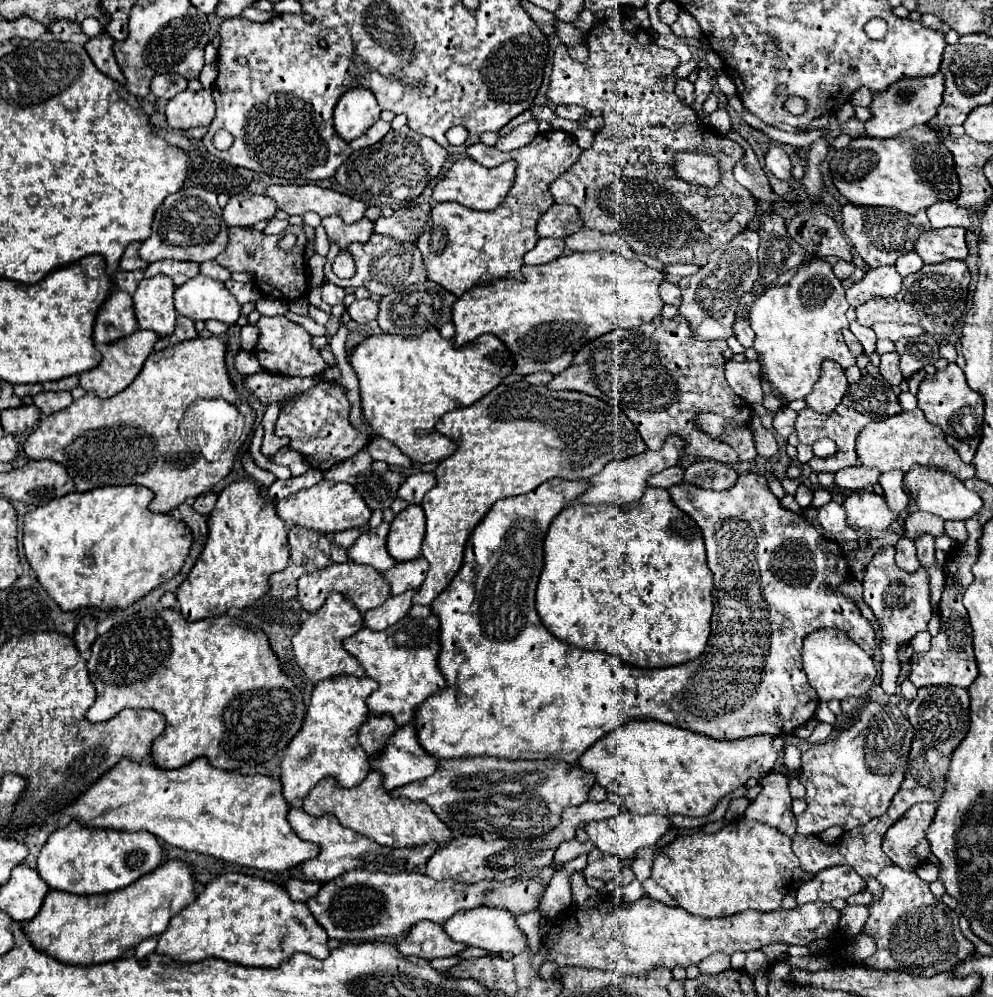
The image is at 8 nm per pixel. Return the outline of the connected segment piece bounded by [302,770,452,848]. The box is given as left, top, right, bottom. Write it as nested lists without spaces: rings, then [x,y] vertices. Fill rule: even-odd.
[[[372,770],[366,776],[366,780],[354,788],[340,788],[336,780],[324,778],[316,784],[316,788],[308,792],[302,808],[310,816],[322,816],[326,812],[334,812],[344,826],[364,834],[366,838],[376,840],[382,846],[404,848],[404,846],[418,846],[424,842],[432,842],[432,840],[440,844],[446,844],[452,840],[452,832],[448,830],[448,826],[432,812],[432,808],[426,802],[412,802],[404,796],[394,798],[384,788],[382,780],[384,776],[378,770]]]

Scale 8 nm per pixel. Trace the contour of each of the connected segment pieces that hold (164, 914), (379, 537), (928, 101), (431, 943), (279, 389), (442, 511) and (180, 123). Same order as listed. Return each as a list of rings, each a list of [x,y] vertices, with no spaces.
[[[170,860],[120,892],[110,892],[104,896],[72,896],[50,890],[38,916],[22,924],[22,928],[32,940],[34,948],[64,964],[110,962],[122,958],[142,940],[160,936],[168,928],[170,918],[176,914],[174,904],[178,904],[178,912],[182,912],[196,900],[194,882],[196,876],[190,864],[182,860]]]
[[[382,522],[378,528],[366,532],[356,540],[356,544],[348,550],[352,562],[364,562],[374,566],[378,572],[386,572],[396,564],[396,560],[386,550],[386,536],[388,536],[388,522]]]
[[[936,72],[932,76],[898,80],[896,84],[888,86],[884,92],[874,94],[872,104],[870,104],[872,118],[866,122],[864,136],[868,136],[868,138],[894,138],[902,130],[926,124],[936,114],[936,108],[940,106],[940,100],[942,100],[942,92],[944,92],[944,76],[940,76],[940,72]]]
[[[420,922],[416,924],[398,944],[396,948],[406,956],[418,956],[424,960],[444,958],[444,956],[456,956],[464,950],[464,944],[456,944],[454,940],[448,940],[444,936],[444,930],[440,924],[432,922]]]
[[[258,372],[246,376],[246,388],[260,398],[262,404],[274,404],[286,398],[294,398],[308,388],[316,384],[314,378],[292,378],[292,376],[280,376],[280,374],[268,374]]]
[[[524,380],[500,384],[476,404],[444,414],[438,422],[438,432],[456,440],[458,450],[438,464],[438,468],[434,470],[438,484],[422,500],[422,508],[426,512],[426,538],[422,544],[422,556],[428,560],[430,570],[412,600],[414,604],[432,604],[432,600],[452,582],[462,566],[468,536],[494,506],[494,502],[508,496],[532,492],[534,488],[552,478],[588,480],[614,458],[630,458],[646,450],[640,432],[618,406],[606,404],[582,392],[550,390],[546,386],[532,386]]]
[[[210,88],[200,92],[184,90],[166,104],[166,120],[174,130],[188,130],[196,126],[210,126],[214,120],[214,100]]]

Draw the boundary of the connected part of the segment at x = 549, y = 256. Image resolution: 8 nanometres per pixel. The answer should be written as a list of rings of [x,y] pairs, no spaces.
[[[540,238],[536,242],[536,246],[526,252],[524,256],[524,262],[526,264],[546,264],[546,262],[552,262],[554,258],[558,258],[560,254],[564,252],[564,240],[562,238]]]

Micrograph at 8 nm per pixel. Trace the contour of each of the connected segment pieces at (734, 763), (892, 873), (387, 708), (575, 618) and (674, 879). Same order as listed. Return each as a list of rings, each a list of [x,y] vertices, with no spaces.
[[[636,720],[626,726],[610,732],[602,740],[598,740],[592,748],[588,748],[578,766],[584,772],[594,774],[596,784],[614,792],[624,802],[626,810],[632,814],[682,814],[682,816],[708,816],[720,798],[730,794],[736,788],[742,788],[748,778],[766,776],[776,764],[776,750],[772,748],[770,736],[756,736],[748,740],[720,742],[704,736],[696,736],[694,732],[682,730],[678,726],[670,726],[656,720]]]
[[[888,866],[876,880],[884,894],[878,902],[868,906],[870,916],[860,932],[874,938],[876,952],[864,960],[864,966],[874,970],[900,970],[912,976],[936,976],[940,972],[950,972],[968,956],[976,956],[974,944],[960,932],[956,912],[948,906],[936,906],[938,898],[916,872]]]
[[[430,614],[428,618],[406,616],[404,620],[380,632],[364,626],[360,632],[350,636],[344,646],[366,670],[366,676],[380,684],[378,690],[372,692],[372,696],[368,696],[366,700],[370,714],[390,714],[398,726],[406,726],[408,722],[412,722],[416,708],[428,696],[446,688],[446,678],[438,668],[440,622],[434,614]]]
[[[648,486],[644,490],[642,498],[632,504],[626,504],[626,506],[574,504],[574,506],[566,506],[552,520],[546,540],[544,540],[544,570],[542,570],[542,576],[538,582],[538,590],[536,590],[536,608],[538,608],[538,616],[544,622],[544,626],[562,642],[568,642],[568,644],[584,648],[584,650],[602,650],[602,652],[614,654],[622,662],[628,662],[638,668],[662,668],[662,666],[686,664],[690,660],[696,660],[704,652],[706,640],[710,636],[712,588],[714,588],[712,572],[706,564],[706,548],[704,548],[704,540],[702,540],[702,532],[700,532],[698,524],[672,502],[668,490]]]
[[[740,818],[730,824],[726,824],[722,830],[716,834],[706,834],[706,832],[696,832],[692,836],[676,836],[654,860],[652,866],[652,878],[668,890],[668,894],[678,902],[680,908],[694,916],[704,916],[704,918],[720,918],[720,916],[732,916],[744,910],[758,910],[758,912],[772,912],[780,908],[782,898],[786,896],[790,882],[792,882],[792,872],[798,868],[798,860],[790,848],[790,838],[784,836],[780,830]]]

